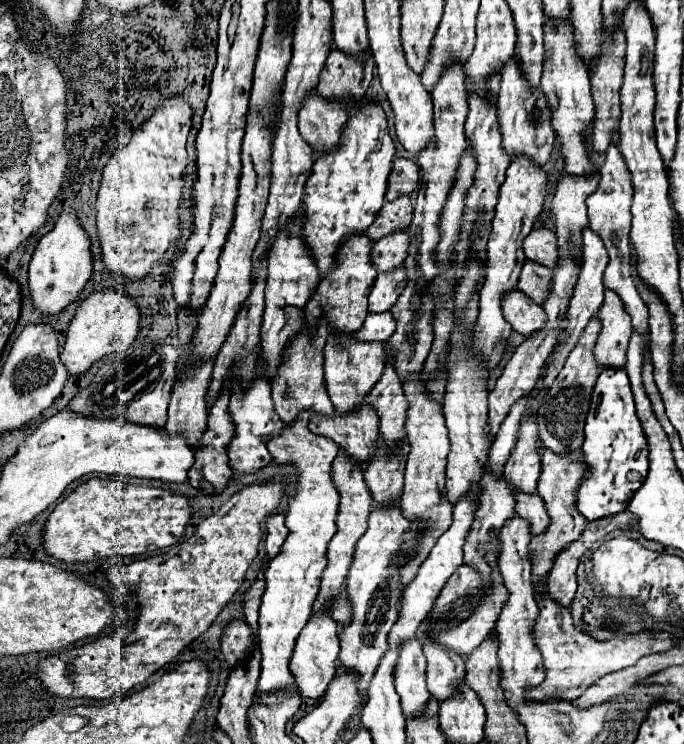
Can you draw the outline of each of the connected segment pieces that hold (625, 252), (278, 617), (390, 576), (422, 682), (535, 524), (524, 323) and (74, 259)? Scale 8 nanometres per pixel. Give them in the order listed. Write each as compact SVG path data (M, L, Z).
M610 144L608 152L606 152L606 162L600 168L600 184L596 188L596 192L592 192L586 200L588 204L588 218L590 218L590 226L592 230L596 230L608 250L610 262L606 266L604 272L604 286L614 290L622 302L626 304L628 314L632 316L632 326L634 330L640 330L642 334L648 334L648 308L644 304L644 300L640 298L634 282L632 282L632 274L630 274L630 204L632 204L632 176L626 168L624 158L620 156L618 144Z
M300 412L294 422L286 424L278 436L268 438L266 446L278 464L294 464L300 470L296 496L290 500L286 526L290 530L286 546L282 552L270 560L266 568L266 590L260 604L258 618L258 644L262 654L262 672L258 678L258 696L276 690L290 690L296 680L288 668L294 642L300 630L306 626L312 604L320 592L320 576L328 564L326 548L336 534L336 510L338 510L338 490L330 480L330 466L338 454L336 442L308 430L310 412Z
M392 502L386 506L372 506L368 518L368 530L356 544L356 552L346 584L348 598L352 598L354 618L352 618L352 626L348 626L344 634L340 634L338 662L344 662L344 666L352 666L354 670L360 670L360 690L364 692L368 690L368 682L372 680L372 674L376 672L376 666L384 656L388 632L398 618L400 598L404 592L400 572L412 558L416 558L422 536L424 536L424 522L408 520L402 514L400 504Z
M412 638L410 642L404 642L400 648L400 658L396 662L394 670L394 686L400 696L402 712L406 720L418 718L428 708L428 690L426 690L426 662L422 654L422 644Z
M520 494L520 498L516 498L516 514L520 514L520 518L530 522L532 536L544 534L550 524L544 500L538 494L532 494L532 498L528 498L528 494Z
M512 290L502 296L502 314L512 328L524 336L534 334L540 326L544 326L542 306L536 306L536 302L522 290Z
M64 210L52 232L42 236L28 266L28 288L34 310L44 316L58 316L82 292L92 274L92 254L86 232L82 230L74 210Z

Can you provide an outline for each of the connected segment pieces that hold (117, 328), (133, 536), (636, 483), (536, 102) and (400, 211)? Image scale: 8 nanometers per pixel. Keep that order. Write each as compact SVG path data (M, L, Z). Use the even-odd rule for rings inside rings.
M102 290L102 292L90 294L80 304L76 316L72 318L66 334L66 344L60 352L60 360L64 362L68 374L82 376L88 372L88 368L94 362L106 358L108 354L124 352L136 338L138 322L140 322L140 310L126 292Z
M90 478L72 490L48 516L46 552L64 562L90 562L106 556L140 556L174 546L192 516L188 498L170 488L122 484L112 478Z
M604 368L590 400L590 412L586 416L586 426L584 426L584 460L588 462L588 478L580 484L578 488L578 510L582 516L588 520L596 520L602 516L612 516L616 512L626 510L630 496L642 486L644 476L648 474L648 446L646 446L646 436L642 432L640 420L636 416L636 406L634 406L634 396L630 388L630 380L624 368Z
M512 56L504 64L498 110L500 110L500 130L504 134L504 150L508 150L508 156L526 154L532 160L536 160L540 166L544 166L550 158L550 152L554 148L554 138L556 138L550 122L552 110L546 94L540 88L534 88L528 82L528 78L524 78L524 72L516 56Z
M398 196L392 202L384 202L382 210L376 214L376 220L368 226L368 236L378 242L384 234L392 234L392 230L408 228L412 222L412 202L410 196Z

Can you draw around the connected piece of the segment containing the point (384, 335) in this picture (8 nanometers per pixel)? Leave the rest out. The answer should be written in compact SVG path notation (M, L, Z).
M380 312L380 314L368 314L362 328L354 332L354 338L360 342L386 342L396 330L396 320L392 312Z

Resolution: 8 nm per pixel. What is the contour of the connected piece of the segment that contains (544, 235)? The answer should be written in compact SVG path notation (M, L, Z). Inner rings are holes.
M544 226L534 228L524 238L524 254L534 262L552 268L552 262L556 262L556 234L552 234L552 230Z

